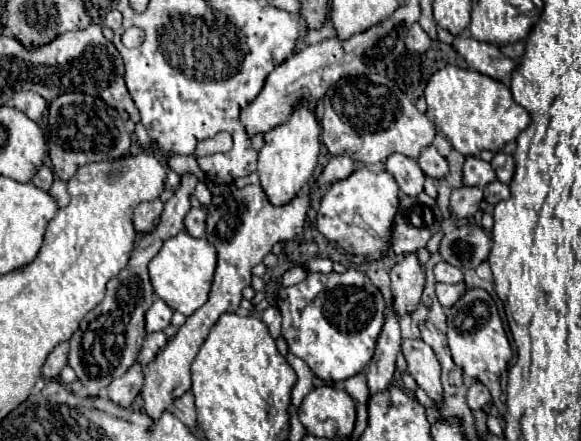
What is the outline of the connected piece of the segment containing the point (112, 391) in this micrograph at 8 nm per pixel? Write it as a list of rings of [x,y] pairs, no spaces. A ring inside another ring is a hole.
[[[134,363],[132,369],[128,369],[128,373],[124,373],[124,377],[118,377],[112,381],[112,385],[108,385],[106,397],[126,409],[136,399],[140,385],[142,385],[142,367],[138,363]]]

